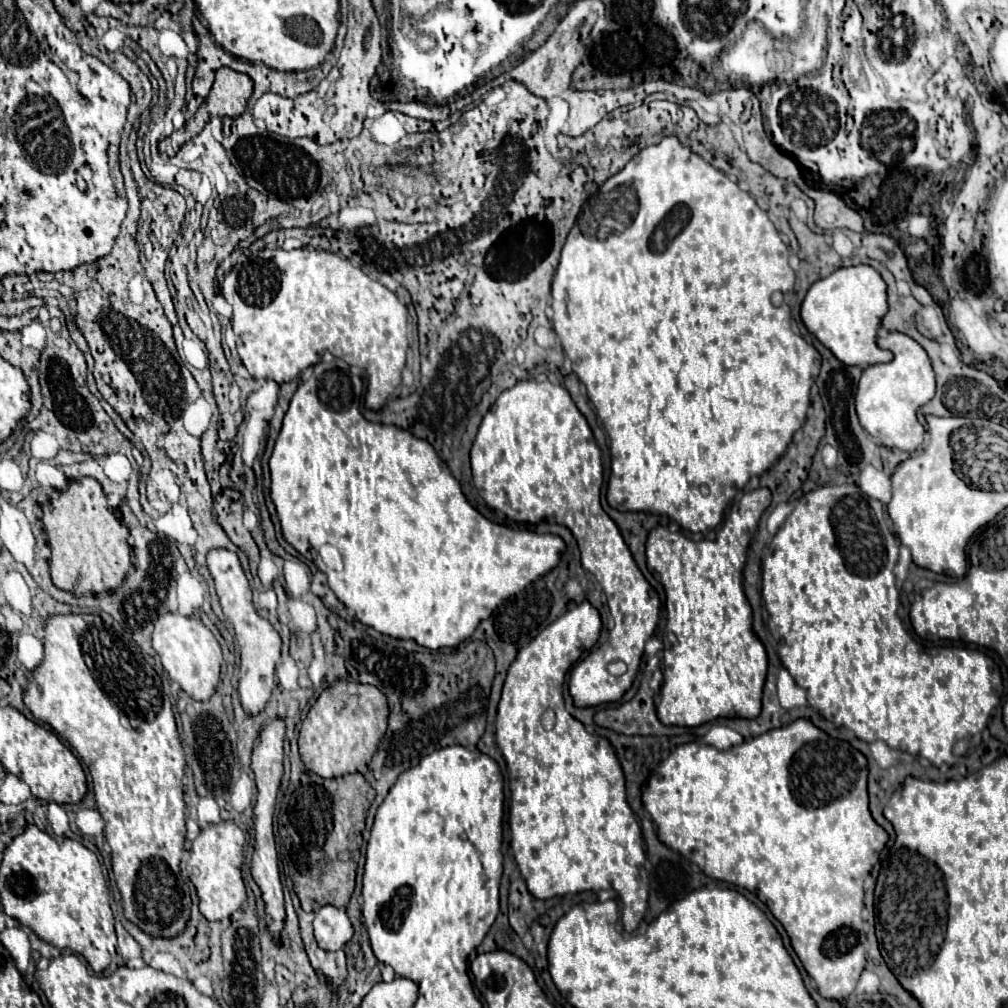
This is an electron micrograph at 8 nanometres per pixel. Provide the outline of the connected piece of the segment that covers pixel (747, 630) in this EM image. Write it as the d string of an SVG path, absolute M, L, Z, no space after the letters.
M755 489L737 499L717 537L691 541L681 533L673 533L659 525L647 537L647 567L665 589L667 630L679 637L679 645L664 650L662 658L663 684L657 701L657 717L663 725L697 727L721 717L755 719L761 711L761 693L767 675L767 655L761 641L751 631L751 605L741 587L741 569L745 565L749 539L757 529L763 511L771 505L769 489Z

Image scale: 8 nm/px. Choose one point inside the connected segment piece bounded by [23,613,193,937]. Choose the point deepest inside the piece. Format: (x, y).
(95, 689)

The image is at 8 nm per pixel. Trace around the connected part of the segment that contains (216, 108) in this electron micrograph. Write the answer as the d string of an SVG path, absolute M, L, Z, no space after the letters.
M221 67L215 73L215 83L205 103L211 117L239 117L253 93L253 81L245 73Z

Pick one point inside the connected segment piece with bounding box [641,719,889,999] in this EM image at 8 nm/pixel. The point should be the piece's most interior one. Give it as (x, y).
(743, 816)

